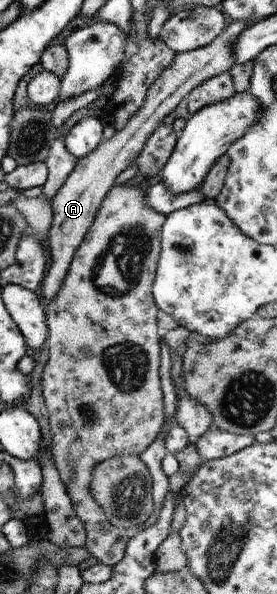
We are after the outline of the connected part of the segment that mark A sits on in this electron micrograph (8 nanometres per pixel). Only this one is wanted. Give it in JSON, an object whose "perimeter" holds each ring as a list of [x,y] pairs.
{"perimeter":[[[228,20],[223,33],[209,45],[176,54],[173,57],[173,63],[167,69],[163,69],[161,75],[153,81],[148,97],[145,97],[145,104],[127,121],[127,125],[117,129],[111,139],[103,139],[101,145],[92,153],[89,153],[89,156],[76,159],[75,169],[69,173],[69,177],[52,199],[53,216],[48,231],[51,265],[49,265],[48,275],[45,276],[41,284],[41,290],[38,292],[44,303],[53,301],[57,291],[61,289],[67,271],[69,271],[69,266],[73,261],[74,253],[81,245],[87,230],[91,227],[91,223],[95,221],[99,205],[103,203],[105,196],[114,186],[117,176],[141,155],[141,149],[145,147],[145,143],[149,141],[153,131],[177,107],[183,97],[187,96],[192,89],[201,85],[204,80],[228,71],[235,64],[233,43],[241,35],[241,31],[250,25],[249,21]]]}

